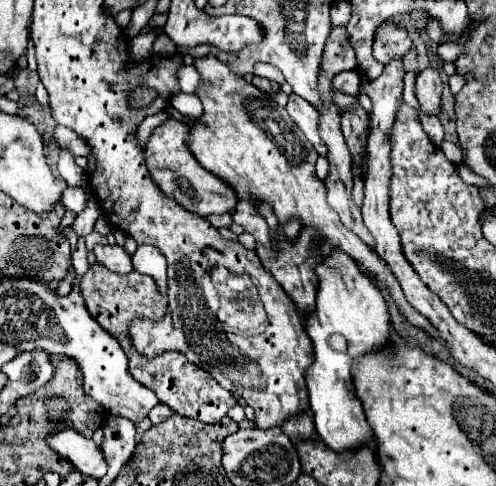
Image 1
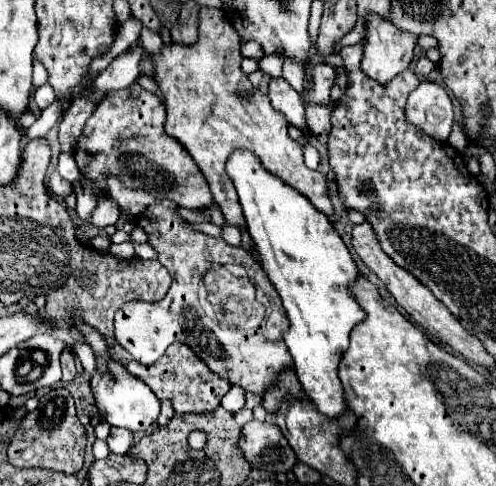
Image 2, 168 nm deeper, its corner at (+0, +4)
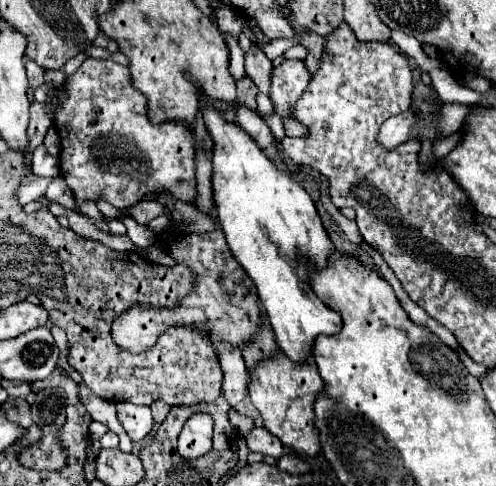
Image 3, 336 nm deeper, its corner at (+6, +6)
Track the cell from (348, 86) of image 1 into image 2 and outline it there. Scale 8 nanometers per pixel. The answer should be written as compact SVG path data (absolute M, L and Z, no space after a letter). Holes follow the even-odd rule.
M306 65L306 69L310 71L310 81L312 81L312 87L302 91L302 99L304 99L304 105L308 103L326 103L330 105L330 99L326 99L326 95L330 93L330 87L336 79L336 69L332 65Z

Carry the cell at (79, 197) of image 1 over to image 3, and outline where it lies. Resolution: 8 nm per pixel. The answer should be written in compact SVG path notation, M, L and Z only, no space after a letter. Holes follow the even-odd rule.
M40 145L34 153L34 159L32 159L32 173L36 177L46 177L46 179L52 179L56 177L60 171L58 171L58 159L50 157L44 149L44 145Z

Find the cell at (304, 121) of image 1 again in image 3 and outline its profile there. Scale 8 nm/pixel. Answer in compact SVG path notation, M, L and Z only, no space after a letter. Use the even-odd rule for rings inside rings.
M252 45L250 51L246 53L246 73L256 83L258 91L264 95L268 95L272 89L272 81L270 81L272 69L274 69L272 61L256 45Z

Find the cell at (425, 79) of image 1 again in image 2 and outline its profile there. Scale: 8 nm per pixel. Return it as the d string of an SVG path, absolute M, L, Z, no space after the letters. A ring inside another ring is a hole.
M422 81L408 97L406 123L418 127L426 135L438 141L446 141L452 131L452 101L436 83Z

